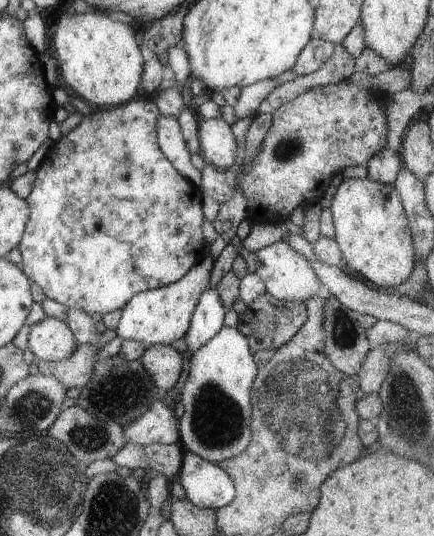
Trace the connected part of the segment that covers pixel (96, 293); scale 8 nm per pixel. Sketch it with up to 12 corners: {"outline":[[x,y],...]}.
{"outline":[[151,100],[46,146],[20,269],[121,311],[209,254]]}

